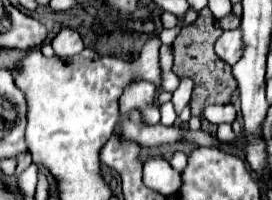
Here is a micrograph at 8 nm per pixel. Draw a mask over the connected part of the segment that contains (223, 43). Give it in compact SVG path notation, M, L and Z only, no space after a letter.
M224 31L222 37L216 41L216 53L220 59L224 59L228 65L234 65L240 61L242 53L246 49L246 43L242 41L242 31Z

